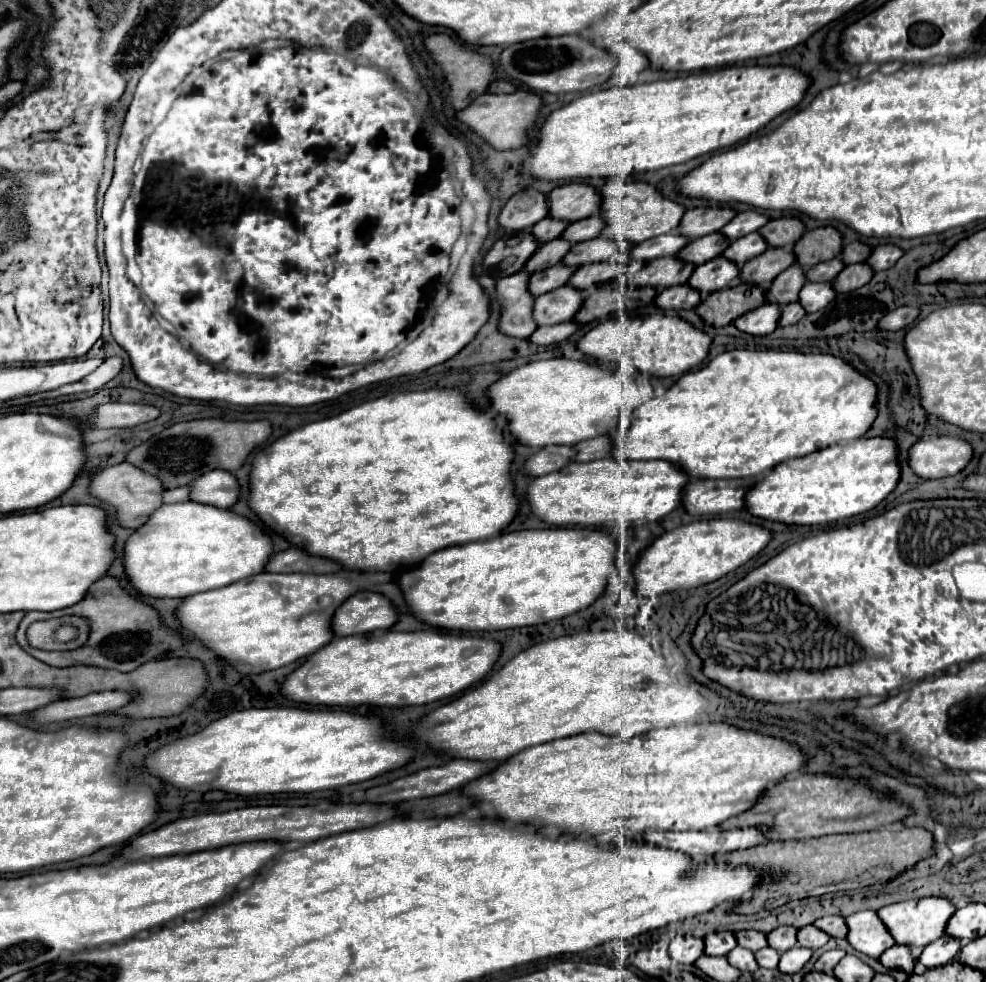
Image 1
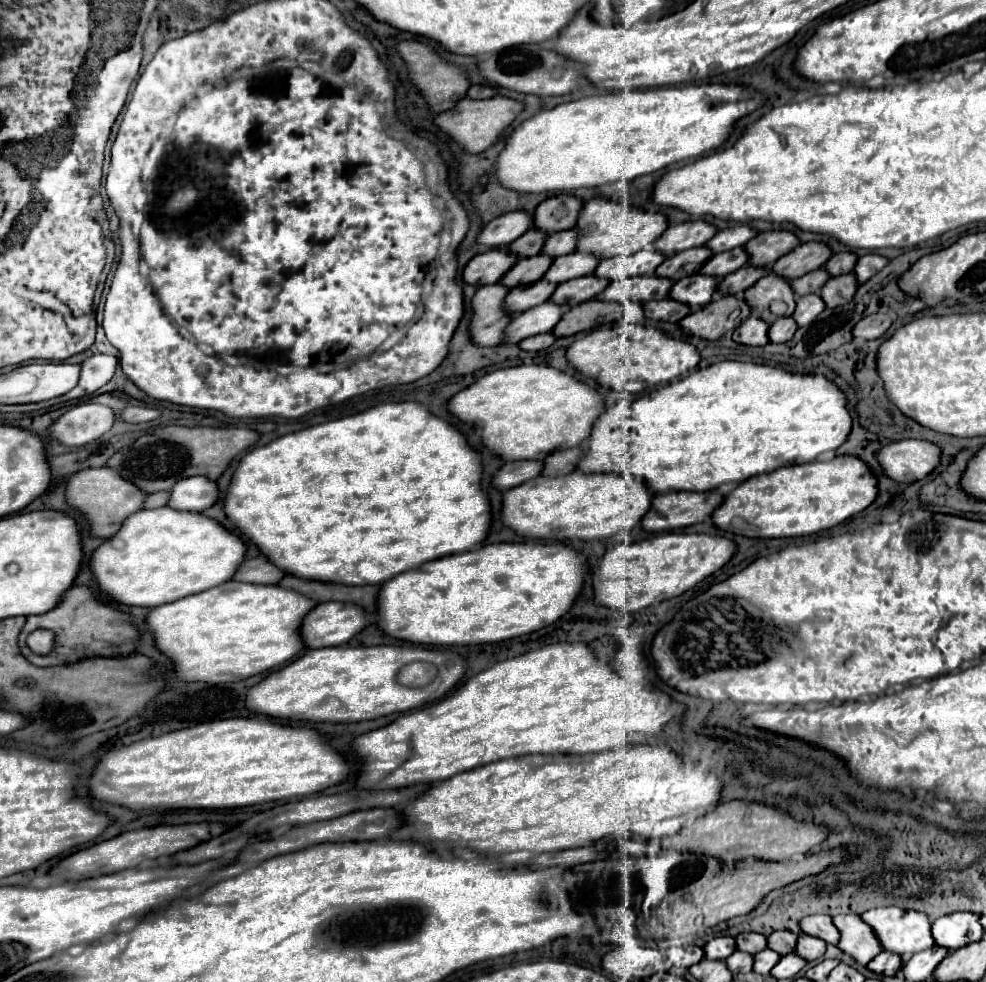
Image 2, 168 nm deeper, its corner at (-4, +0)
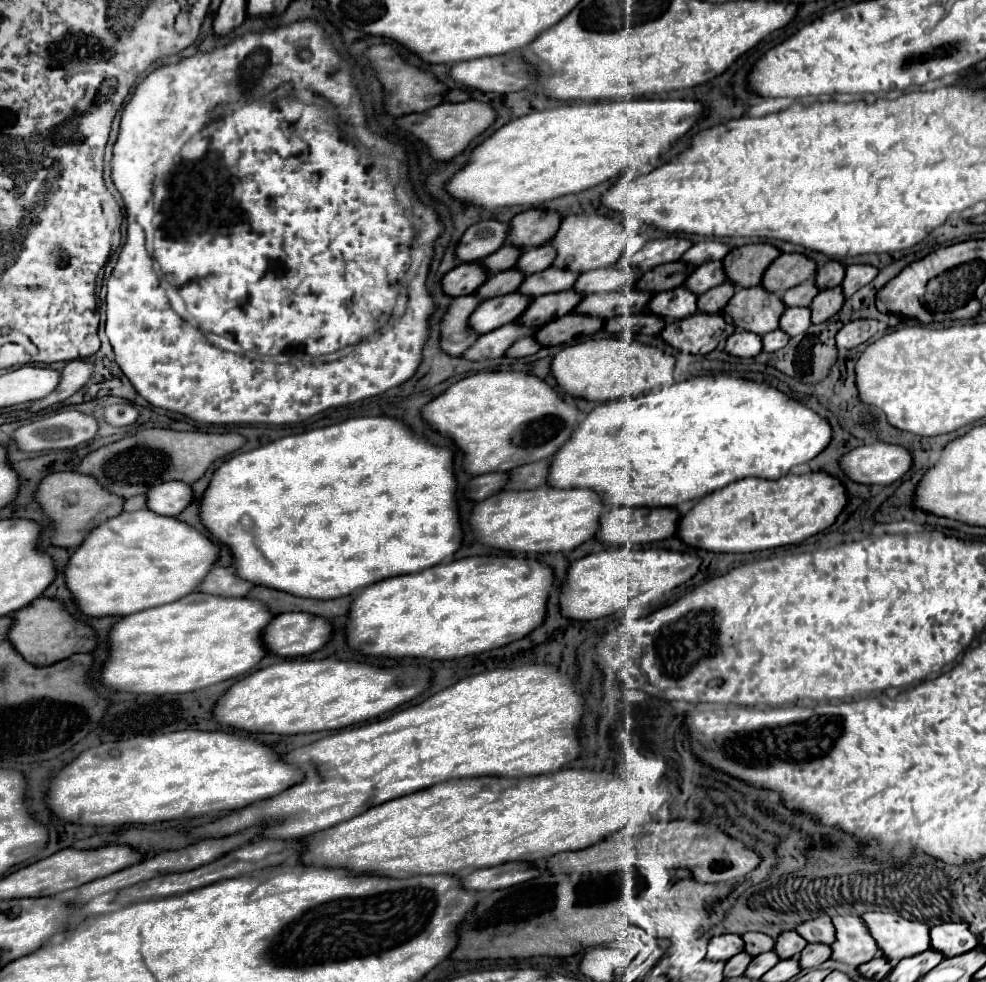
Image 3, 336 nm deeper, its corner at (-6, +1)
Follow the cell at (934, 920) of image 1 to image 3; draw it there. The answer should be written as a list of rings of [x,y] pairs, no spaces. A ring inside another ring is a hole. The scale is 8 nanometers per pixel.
[[[867,912],[861,918],[891,964],[931,948],[929,926],[923,922],[905,920],[903,916],[891,912]]]

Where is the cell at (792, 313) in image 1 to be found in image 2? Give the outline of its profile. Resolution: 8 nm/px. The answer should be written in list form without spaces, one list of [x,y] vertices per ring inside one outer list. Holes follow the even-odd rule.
[[[779,317],[771,327],[769,327],[769,341],[771,343],[785,343],[793,337],[797,325],[791,317]]]

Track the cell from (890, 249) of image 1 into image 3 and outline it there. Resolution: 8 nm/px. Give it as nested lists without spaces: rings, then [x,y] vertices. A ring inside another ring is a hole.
[[[853,264],[853,266],[847,266],[847,274],[845,274],[845,280],[841,284],[843,292],[845,292],[845,298],[853,296],[859,288],[869,284],[877,274],[879,274],[879,268],[871,266],[871,264]]]

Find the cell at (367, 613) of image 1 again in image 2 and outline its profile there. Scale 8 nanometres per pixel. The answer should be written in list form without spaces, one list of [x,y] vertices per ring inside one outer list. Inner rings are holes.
[[[319,603],[303,621],[303,641],[307,641],[307,649],[337,647],[355,637],[365,625],[365,611],[357,605]]]

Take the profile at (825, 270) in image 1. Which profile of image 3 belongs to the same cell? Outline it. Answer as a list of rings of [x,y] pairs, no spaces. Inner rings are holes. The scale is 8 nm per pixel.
[[[813,280],[805,282],[805,284],[799,284],[799,286],[793,286],[785,292],[783,300],[787,306],[809,306],[813,302],[813,298],[819,294],[819,288]]]

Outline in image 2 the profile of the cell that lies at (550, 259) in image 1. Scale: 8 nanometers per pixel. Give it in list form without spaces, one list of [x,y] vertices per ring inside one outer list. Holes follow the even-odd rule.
[[[535,255],[535,257],[527,257],[527,259],[519,259],[513,269],[509,269],[503,277],[501,277],[501,285],[511,289],[517,285],[529,285],[535,283],[543,277],[543,273],[549,269],[551,265],[551,257],[545,255]]]

